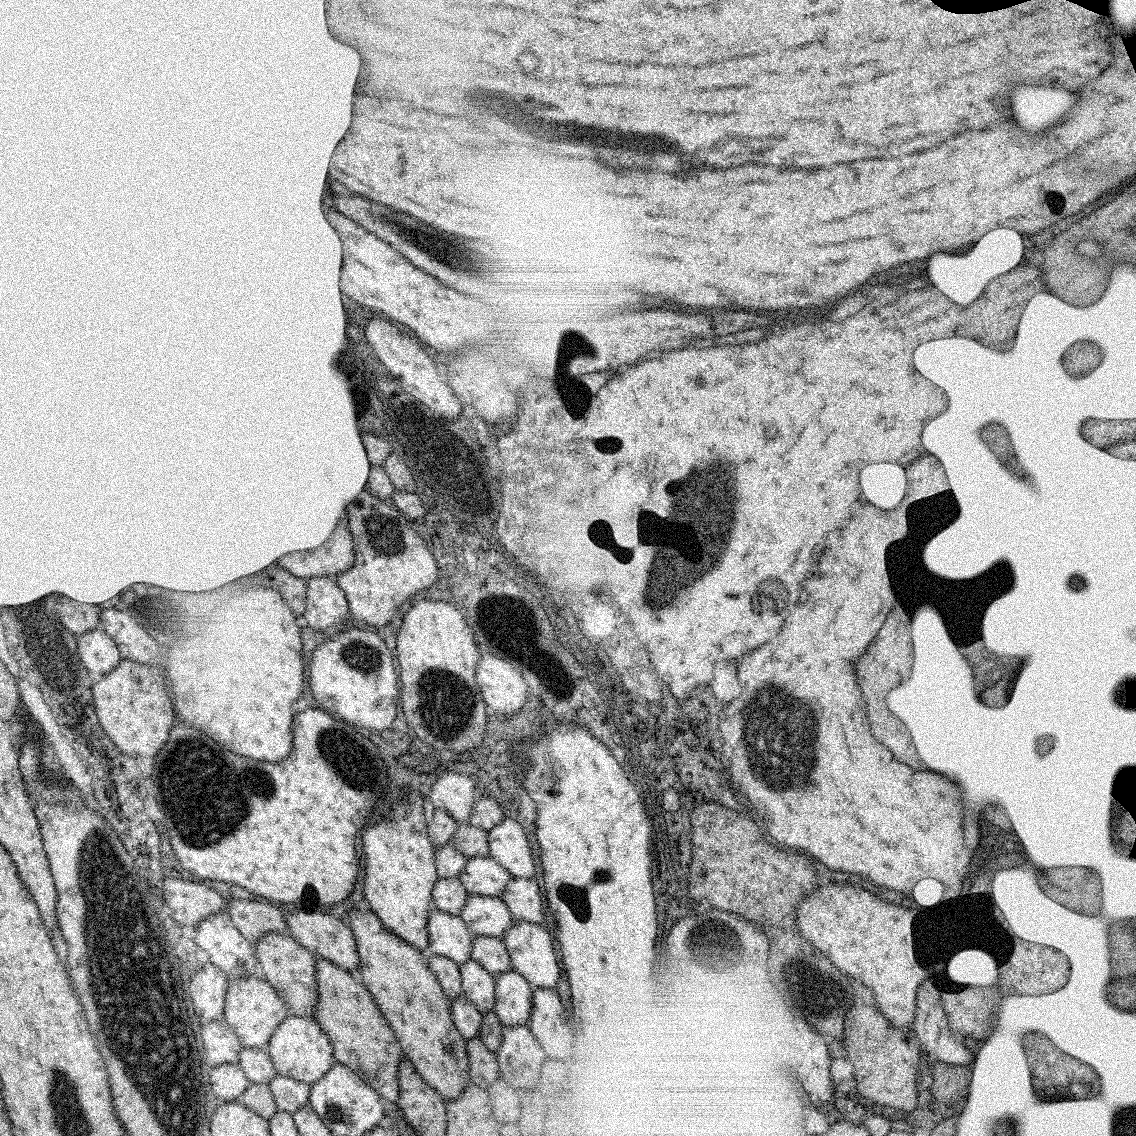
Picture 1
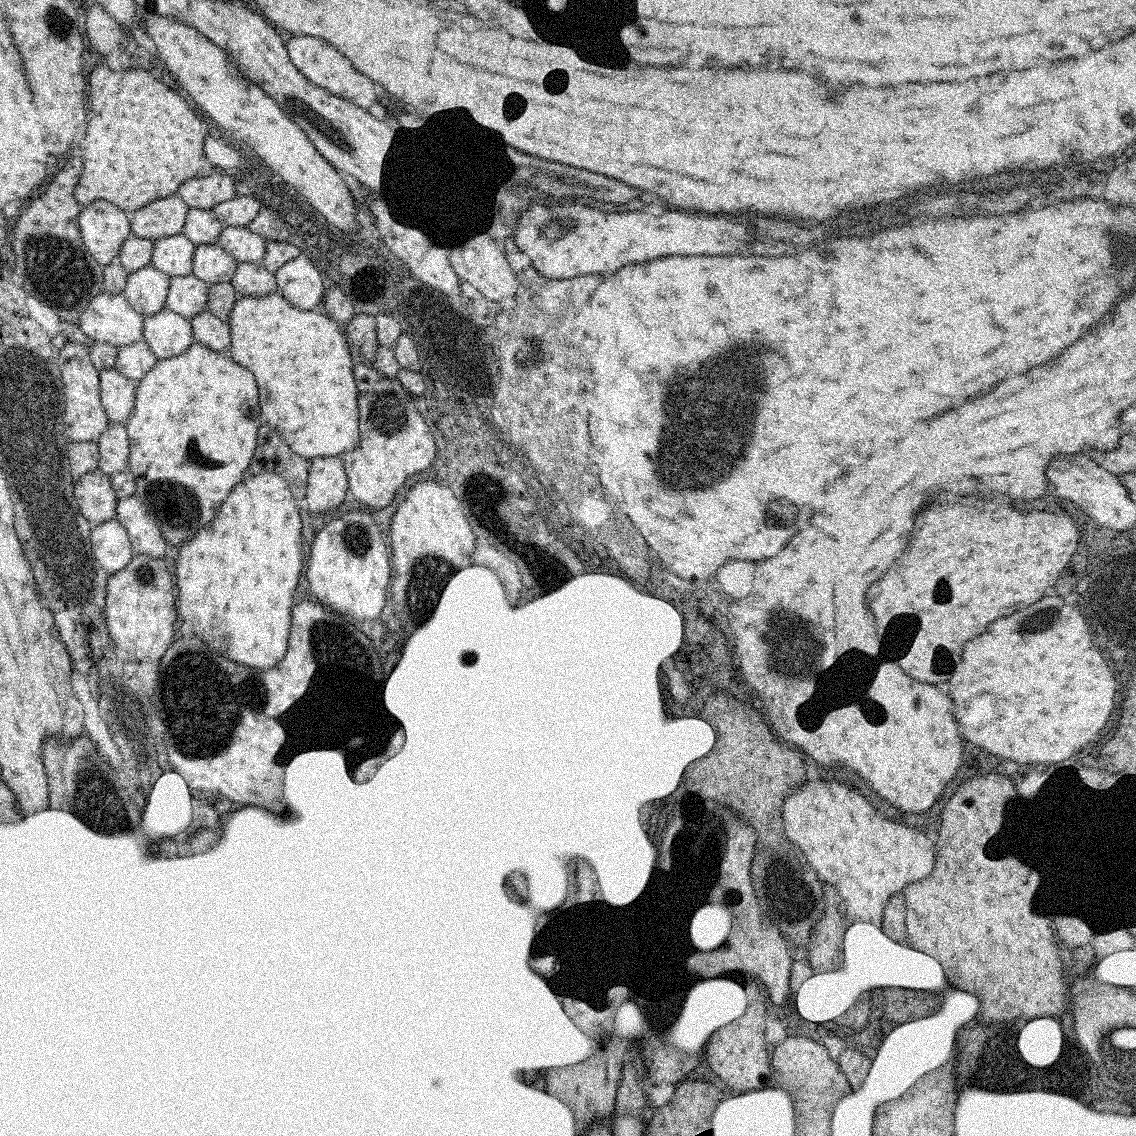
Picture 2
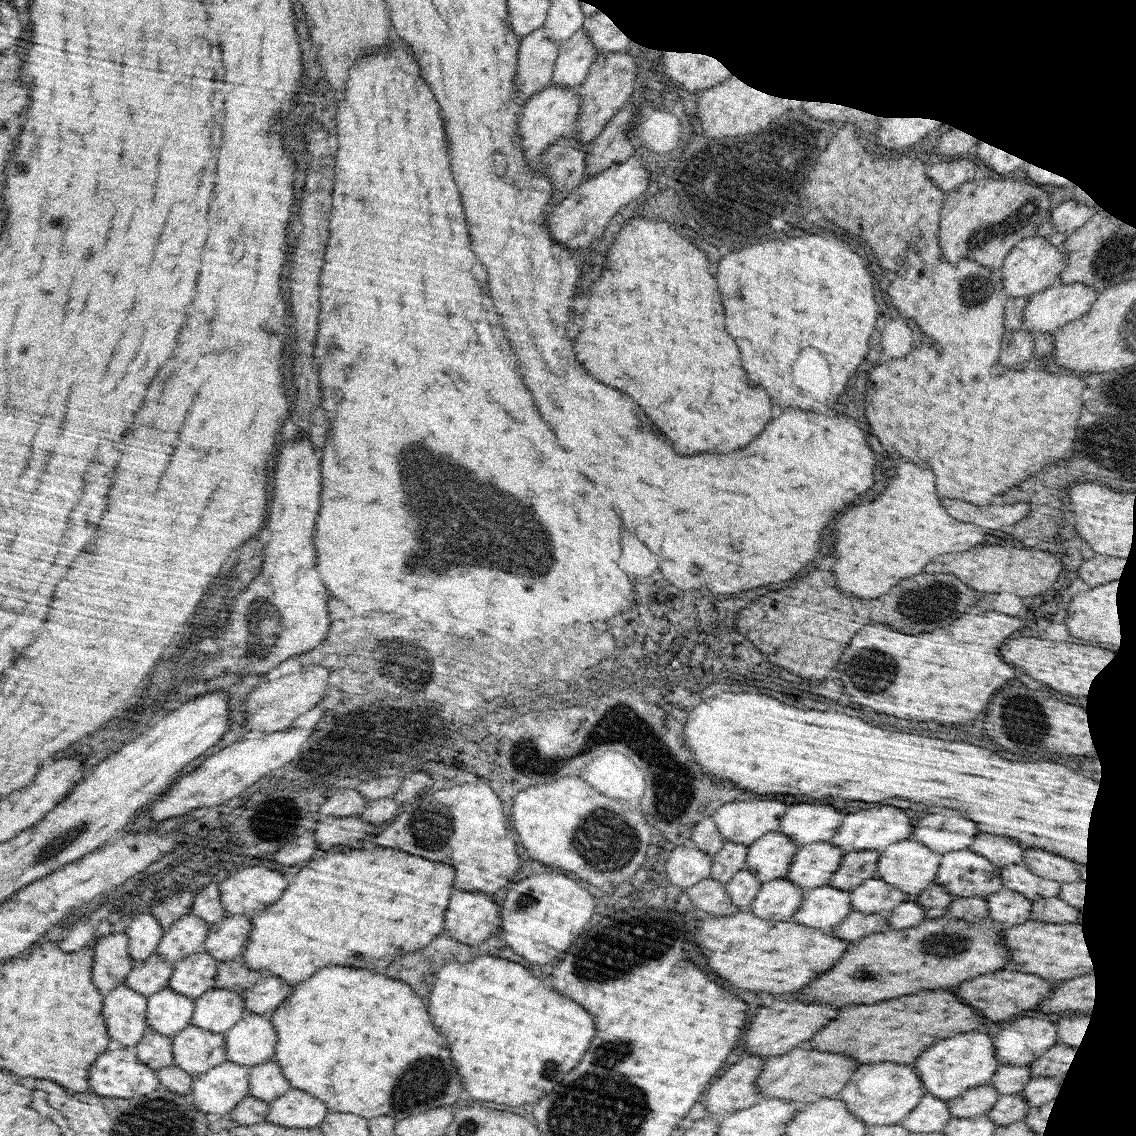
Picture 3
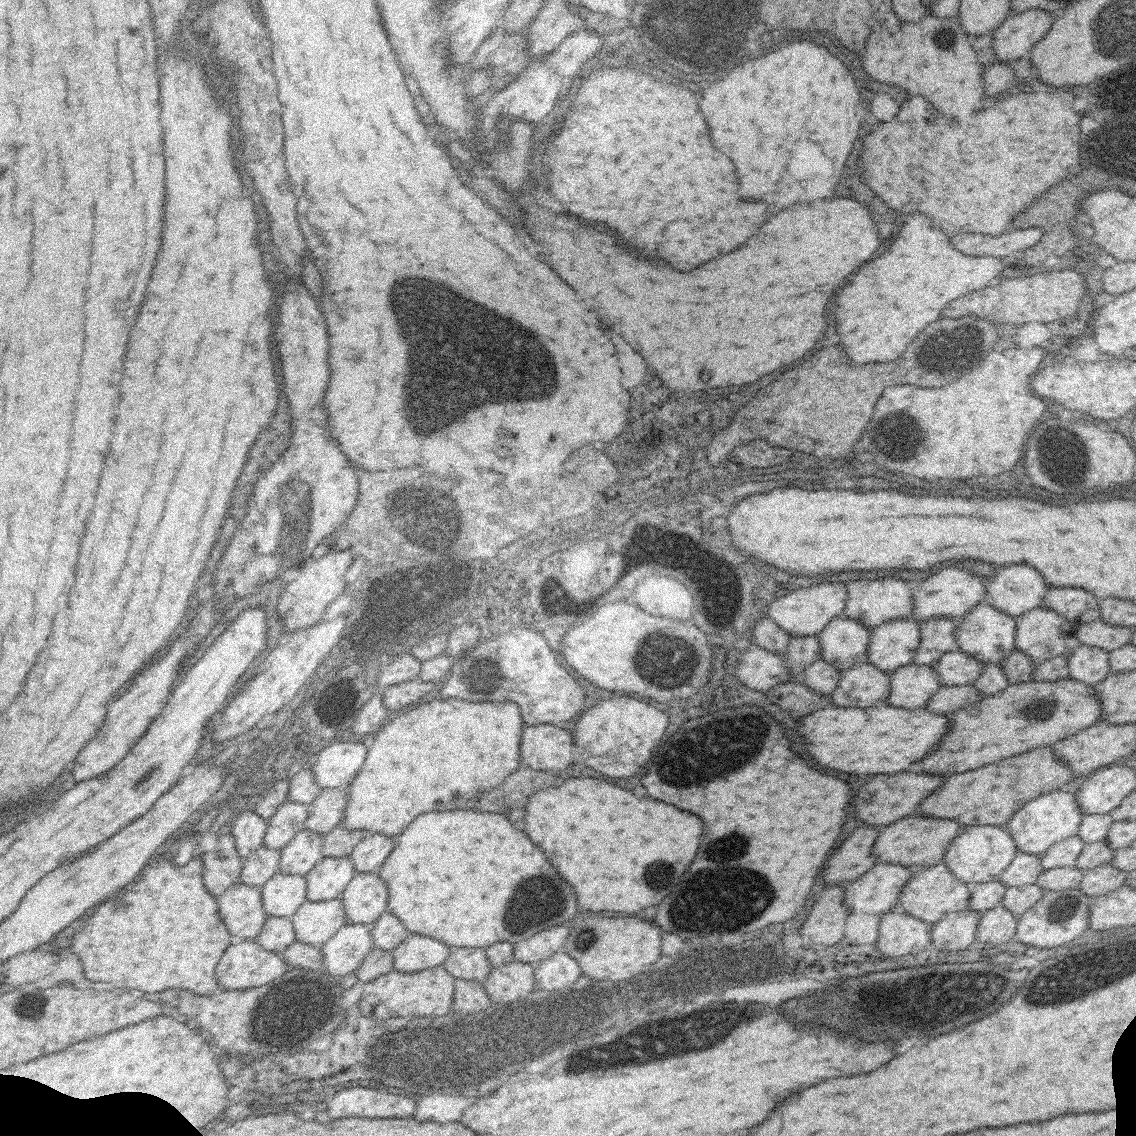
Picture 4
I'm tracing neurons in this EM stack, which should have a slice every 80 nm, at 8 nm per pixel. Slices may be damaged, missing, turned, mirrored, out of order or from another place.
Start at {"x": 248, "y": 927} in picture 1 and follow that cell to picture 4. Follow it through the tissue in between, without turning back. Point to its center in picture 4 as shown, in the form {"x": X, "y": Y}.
{"x": 853, "y": 859}

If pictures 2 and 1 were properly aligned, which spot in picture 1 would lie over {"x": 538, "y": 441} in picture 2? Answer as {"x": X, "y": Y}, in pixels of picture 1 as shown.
{"x": 547, "y": 557}

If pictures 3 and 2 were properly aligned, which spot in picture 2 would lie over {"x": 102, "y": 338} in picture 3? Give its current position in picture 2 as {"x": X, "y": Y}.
{"x": 826, "y": 10}

